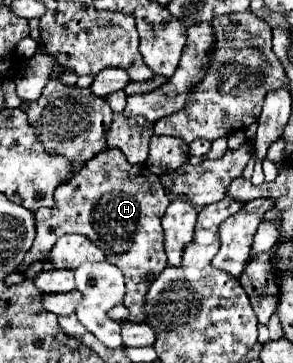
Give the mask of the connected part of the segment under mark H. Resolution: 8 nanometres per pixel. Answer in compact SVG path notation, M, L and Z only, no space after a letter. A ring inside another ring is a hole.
M116 147L100 151L86 163L68 183L60 185L54 193L54 207L44 207L36 215L36 239L30 251L26 253L24 263L18 265L18 271L24 271L26 265L48 257L50 247L58 237L66 233L82 233L106 255L106 261L116 265L126 279L126 297L124 305L130 315L128 321L142 323L144 313L144 295L150 283L166 267L164 235L160 219L170 205L170 199L162 187L158 175L154 175L144 165L132 165L126 161L124 153Z

